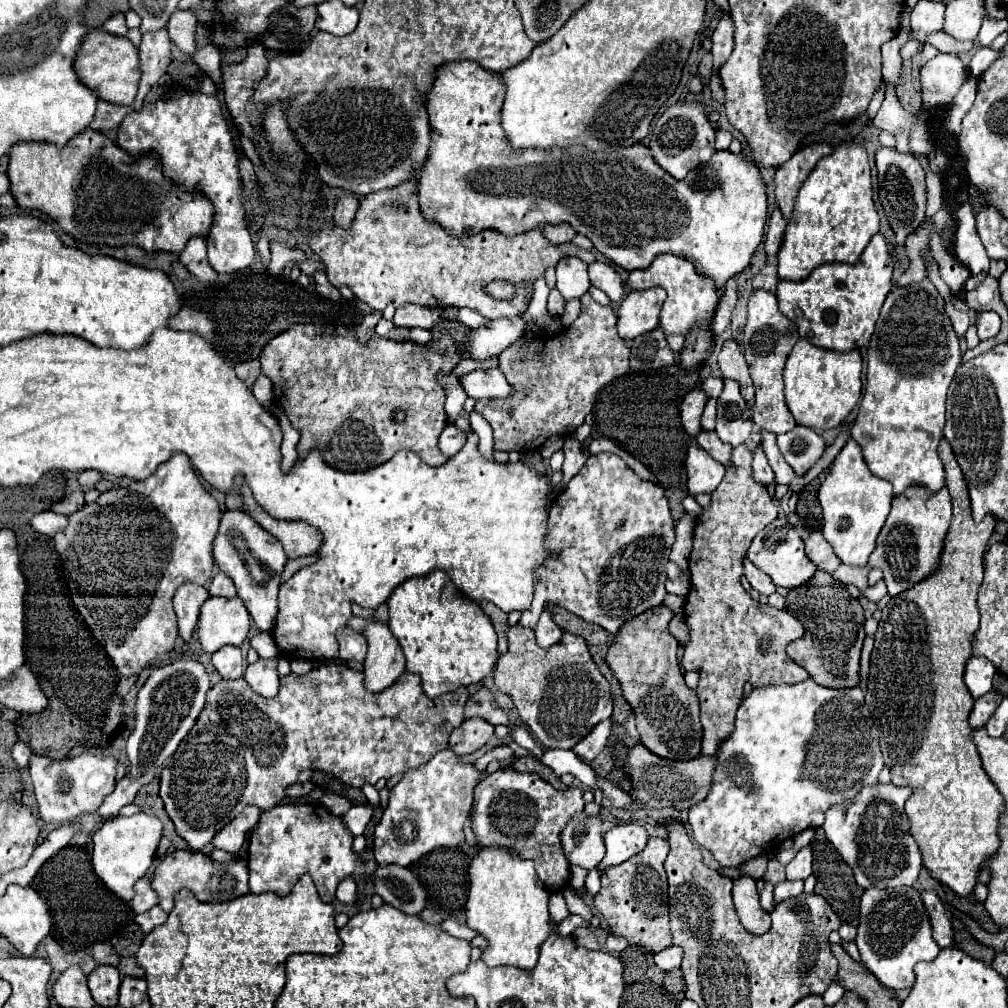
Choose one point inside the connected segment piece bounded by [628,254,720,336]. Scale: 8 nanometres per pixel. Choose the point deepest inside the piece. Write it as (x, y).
(691, 297)

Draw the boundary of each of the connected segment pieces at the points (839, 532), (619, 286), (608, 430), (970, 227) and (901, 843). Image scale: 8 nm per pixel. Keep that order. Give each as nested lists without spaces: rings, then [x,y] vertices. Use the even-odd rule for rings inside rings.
[[[852,440],[846,442],[842,452],[830,464],[826,478],[818,488],[818,502],[824,514],[822,534],[834,548],[834,554],[848,566],[866,566],[890,512],[892,488],[888,480],[874,476],[866,468],[862,450]]]
[[[594,262],[588,266],[588,274],[590,274],[590,282],[592,286],[600,288],[602,292],[606,292],[606,296],[610,300],[622,300],[624,296],[624,282],[620,278],[620,274],[604,262]]]
[[[678,364],[650,372],[630,372],[622,378],[616,378],[614,382],[610,382],[600,390],[600,396],[592,412],[594,414],[592,438],[610,438],[620,448],[626,448],[626,452],[630,452],[642,464],[646,464],[646,468],[650,468],[654,476],[654,482],[666,490],[666,498],[670,500],[674,520],[678,520],[684,514],[682,500],[688,492],[686,488],[672,488],[672,486],[686,486],[684,446],[688,446],[690,442],[690,436],[684,432],[680,424],[678,414],[682,400],[678,398],[684,398],[690,390],[694,390],[698,386],[698,378],[700,378],[698,370],[686,372]]]
[[[962,204],[954,212],[956,230],[954,230],[954,256],[970,270],[970,278],[964,282],[964,290],[974,290],[988,276],[988,256],[976,232],[976,222],[970,204]]]
[[[874,784],[874,786],[864,786],[852,800],[844,800],[844,802],[840,802],[840,804],[836,804],[836,806],[832,806],[832,808],[826,810],[826,820],[822,824],[822,830],[824,830],[826,838],[828,838],[828,842],[832,842],[832,846],[838,850],[838,854],[842,856],[842,860],[854,870],[854,878],[856,878],[856,874],[876,876],[876,886],[878,888],[896,888],[896,886],[914,886],[916,884],[918,872],[922,868],[922,858],[920,858],[920,850],[918,850],[916,840],[910,836],[910,830],[908,830],[910,828],[910,822],[908,822],[908,818],[904,814],[904,804],[906,804],[906,800],[910,796],[912,796],[912,790],[910,788],[900,788],[900,786],[894,786],[894,784]]]

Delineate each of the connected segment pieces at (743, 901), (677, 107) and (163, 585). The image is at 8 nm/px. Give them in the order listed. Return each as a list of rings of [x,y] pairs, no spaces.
[[[740,876],[734,880],[732,896],[740,922],[750,934],[764,934],[770,930],[770,914],[760,908],[756,882],[750,876]]]
[[[676,102],[664,110],[664,114],[656,120],[652,138],[650,138],[650,150],[654,160],[674,178],[682,180],[686,174],[710,160],[710,156],[716,152],[714,148],[714,126],[708,122],[704,106],[702,104],[688,104],[688,102]]]
[[[174,454],[170,460],[162,462],[150,478],[100,494],[96,502],[74,512],[64,530],[54,534],[54,550],[62,558],[62,576],[72,604],[90,626],[96,642],[104,648],[118,678],[138,676],[160,654],[174,648],[178,626],[172,596],[184,582],[208,584],[212,578],[212,542],[218,524],[220,508],[216,498],[206,492],[188,456]]]

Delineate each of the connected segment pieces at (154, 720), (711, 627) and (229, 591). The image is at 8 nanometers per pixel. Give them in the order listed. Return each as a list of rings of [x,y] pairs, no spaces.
[[[176,660],[168,666],[160,666],[152,670],[150,678],[138,692],[136,702],[136,726],[126,742],[126,754],[130,760],[130,772],[116,784],[116,790],[106,796],[102,806],[98,808],[100,818],[114,818],[118,816],[120,808],[132,804],[138,792],[150,784],[158,772],[158,768],[176,752],[178,744],[194,726],[196,718],[200,716],[206,692],[210,688],[210,680],[206,668],[198,660]]]
[[[746,444],[734,446],[730,462],[726,466],[726,476],[722,484],[718,484],[718,488],[712,492],[710,506],[702,508],[694,526],[694,548],[690,554],[692,590],[686,596],[686,604],[684,604],[684,620],[690,628],[690,642],[684,646],[682,666],[686,670],[696,670],[700,674],[696,692],[700,698],[700,710],[702,710],[702,726],[704,726],[702,754],[704,756],[714,756],[720,744],[734,730],[736,710],[740,706],[746,682],[750,682],[754,688],[766,688],[776,684],[798,684],[810,678],[808,670],[798,666],[786,654],[786,646],[798,640],[800,636],[804,636],[804,626],[800,624],[800,620],[786,610],[776,610],[768,604],[760,604],[752,600],[752,596],[740,584],[740,578],[744,574],[742,558],[752,538],[764,526],[776,520],[776,514],[778,514],[778,506],[768,494],[768,490],[764,490],[760,484],[754,484],[754,480],[750,478],[750,468],[752,468],[752,450]]]
[[[218,572],[212,578],[212,582],[208,586],[208,592],[210,592],[210,596],[226,596],[226,598],[232,598],[236,594],[236,586],[234,586],[234,582],[224,572]]]

